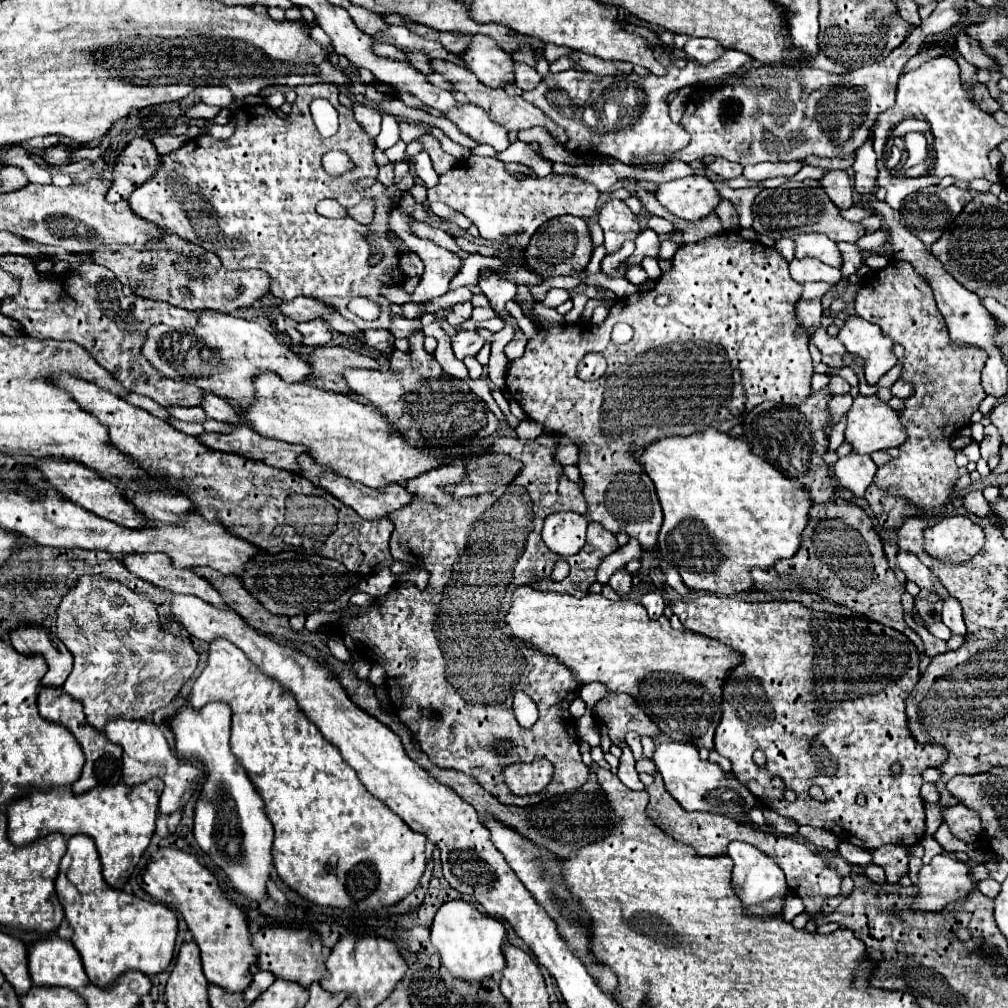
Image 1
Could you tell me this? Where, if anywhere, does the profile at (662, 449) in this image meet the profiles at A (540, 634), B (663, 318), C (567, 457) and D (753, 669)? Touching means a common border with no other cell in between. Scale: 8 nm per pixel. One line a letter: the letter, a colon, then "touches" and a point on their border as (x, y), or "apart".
A: apart
B: touches (653, 481)
C: apart
D: touches (720, 595)

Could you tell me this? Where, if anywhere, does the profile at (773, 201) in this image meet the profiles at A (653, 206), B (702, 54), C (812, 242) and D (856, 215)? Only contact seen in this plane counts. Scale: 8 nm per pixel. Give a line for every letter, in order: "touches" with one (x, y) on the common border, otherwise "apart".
A: apart
B: apart
C: touches (816, 233)
D: touches (846, 219)

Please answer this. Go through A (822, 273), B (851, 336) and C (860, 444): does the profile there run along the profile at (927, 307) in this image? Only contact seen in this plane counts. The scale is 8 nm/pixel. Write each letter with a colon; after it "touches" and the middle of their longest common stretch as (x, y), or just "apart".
A: apart
B: touches (879, 327)
C: touches (904, 427)

